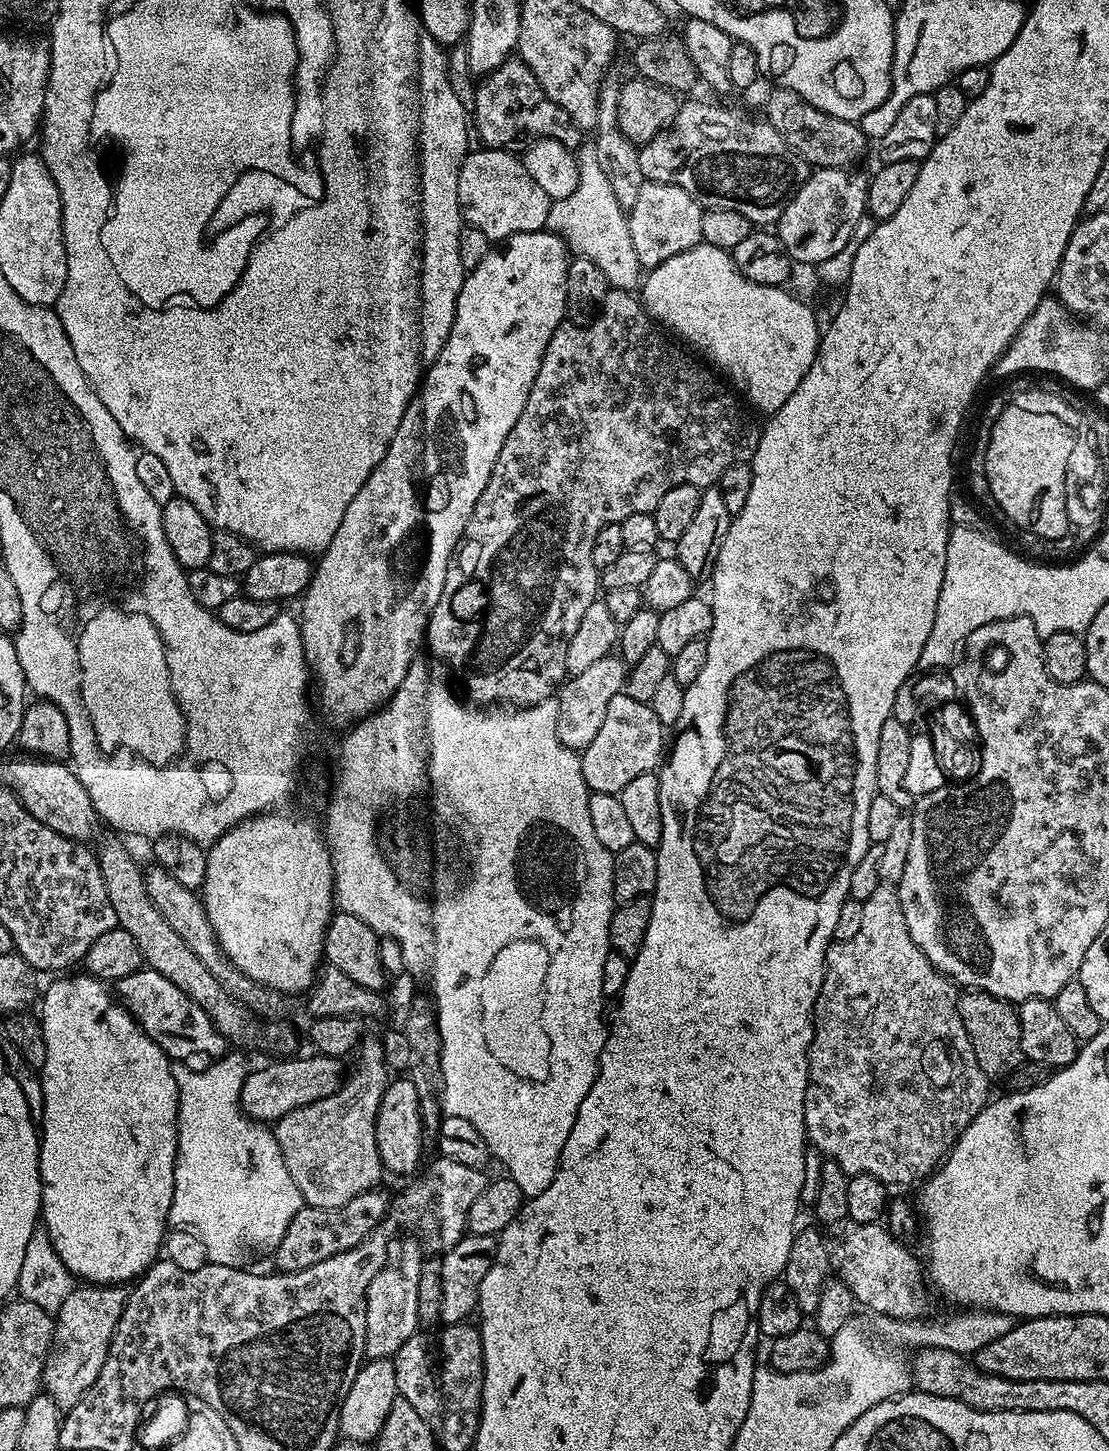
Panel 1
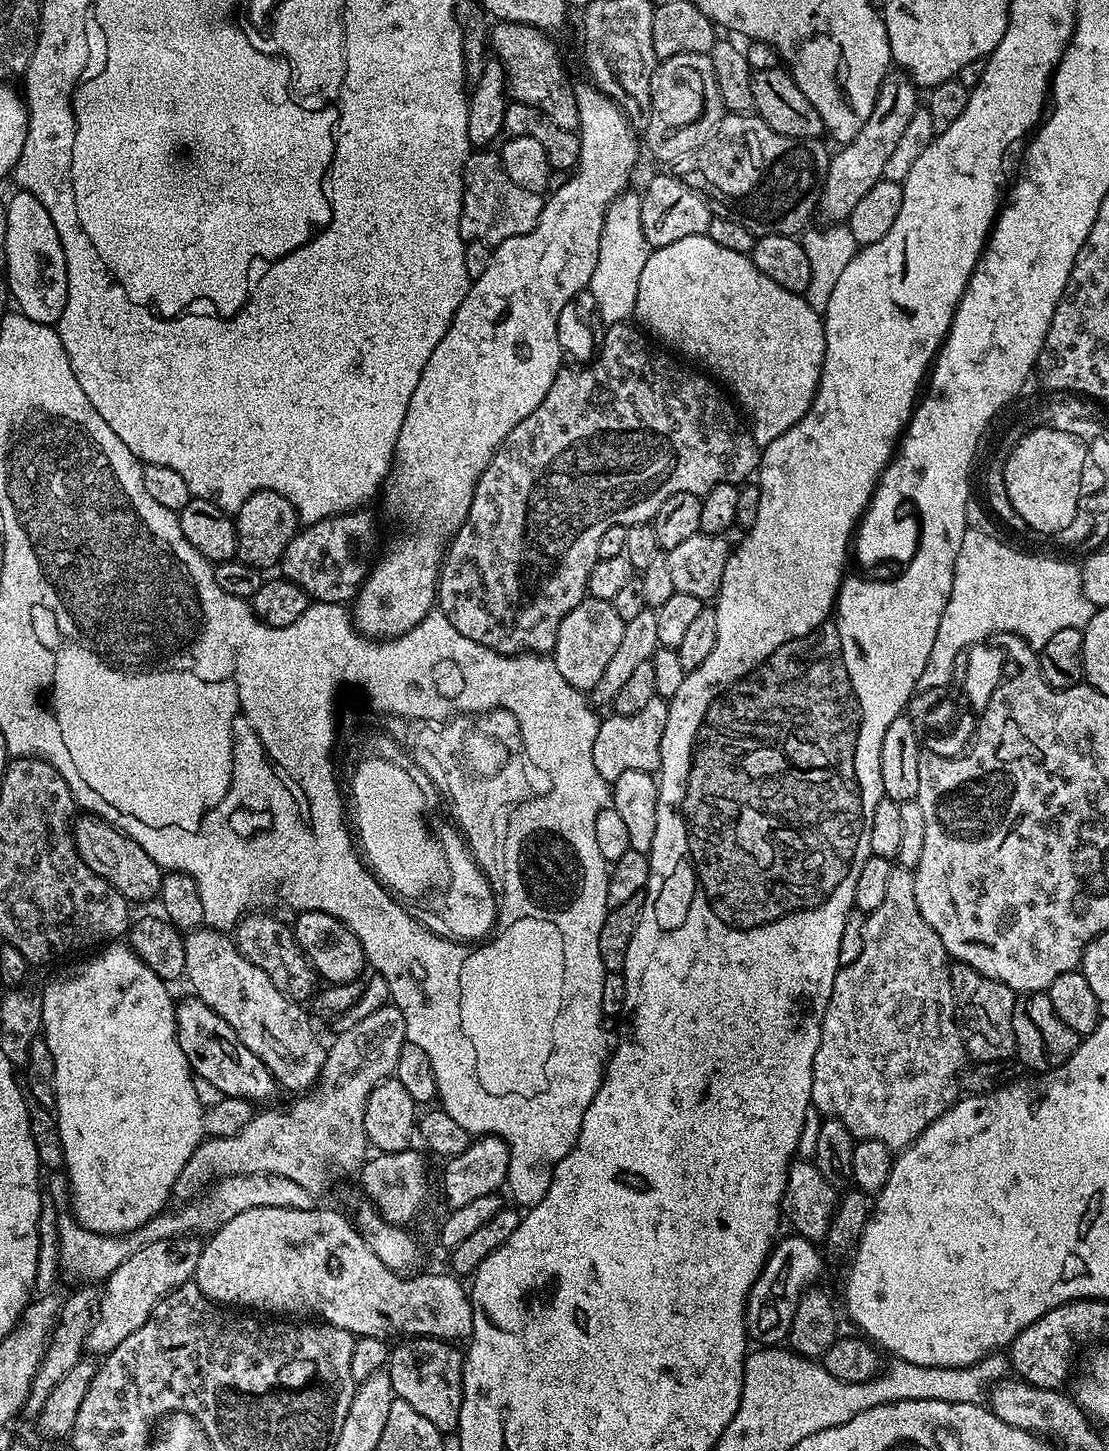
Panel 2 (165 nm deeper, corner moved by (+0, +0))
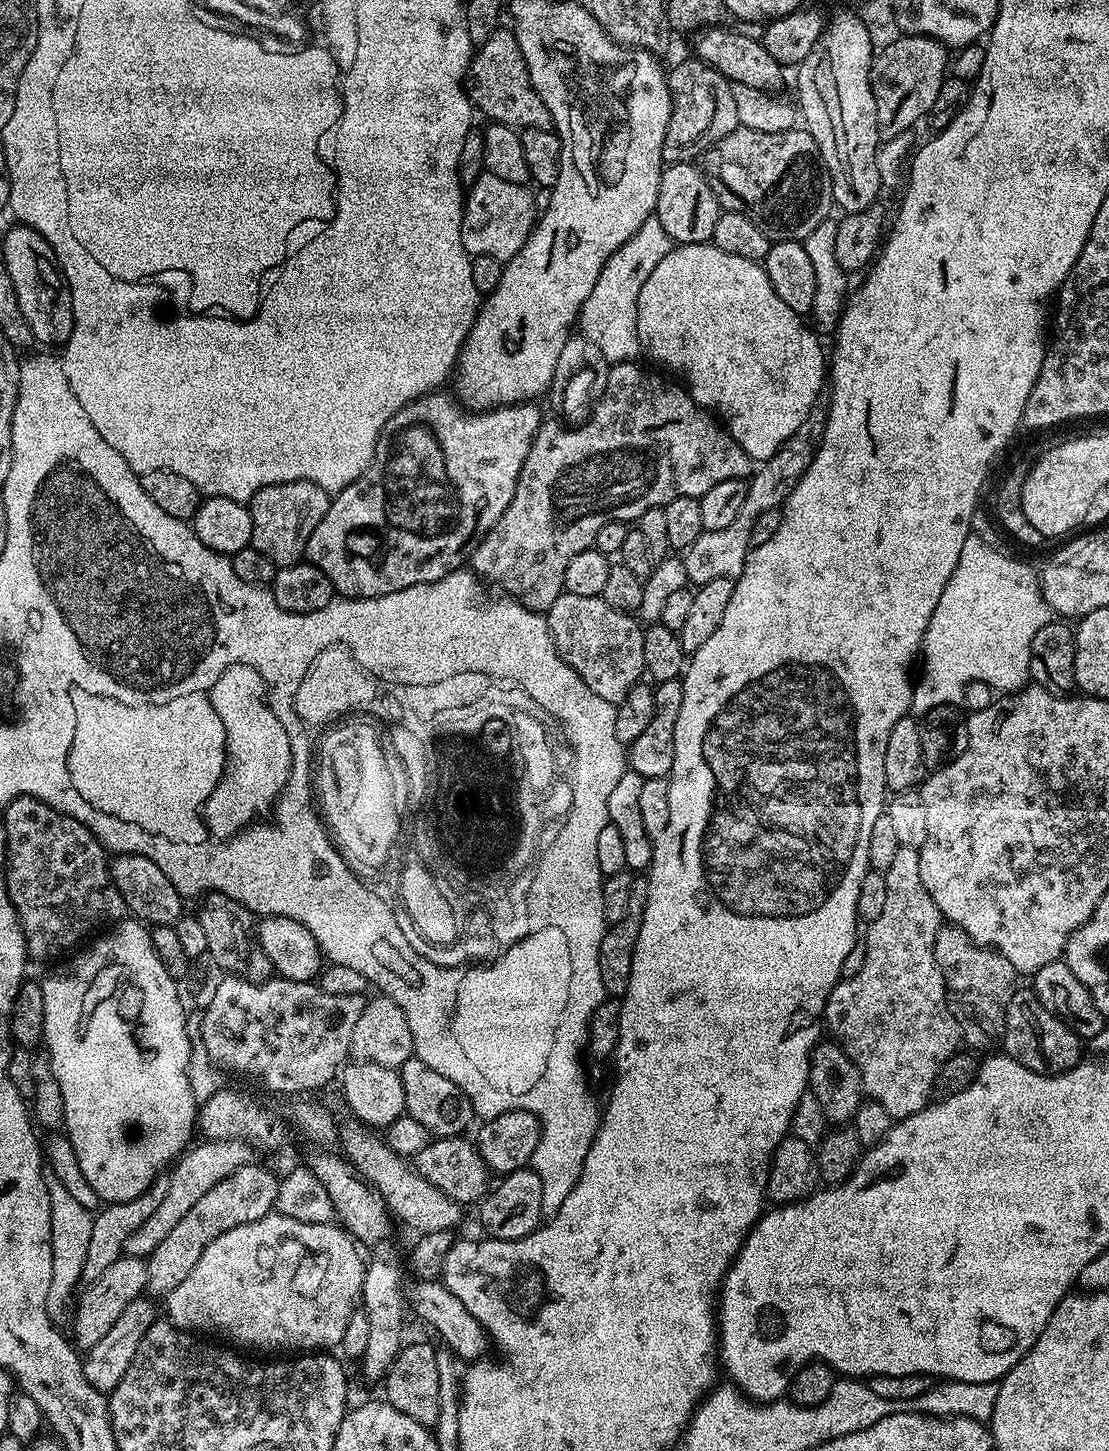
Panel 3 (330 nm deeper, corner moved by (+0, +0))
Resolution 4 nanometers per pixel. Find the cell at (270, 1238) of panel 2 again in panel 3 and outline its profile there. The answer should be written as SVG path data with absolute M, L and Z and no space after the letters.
M273 1210L258 1218L258 1222L246 1222L246 1226L234 1226L226 1234L218 1234L202 1250L194 1270L166 1298L167 1319L193 1334L217 1332L221 1341L240 1350L257 1348L272 1352L268 1354L300 1354L305 1350L335 1349L361 1299L366 1260L360 1257L359 1250L357 1241L335 1223L307 1224Z

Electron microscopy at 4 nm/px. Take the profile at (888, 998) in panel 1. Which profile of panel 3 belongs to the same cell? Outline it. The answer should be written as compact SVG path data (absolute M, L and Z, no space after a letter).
M900 848L898 855L895 856L894 862L890 866L890 870L886 870L883 874L886 878L886 907L883 908L882 914L878 914L878 918L874 918L867 925L868 937L863 937L862 940L866 950L866 958L862 962L862 970L858 970L858 974L841 979L840 983L833 986L831 994L828 995L828 1004L824 1007L822 1013L822 1020L823 1023L828 1023L829 1030L836 1035L833 1036L835 1043L843 1048L844 1053L851 1058L858 1070L860 1087L866 1093L867 1099L876 1101L877 1104L882 1106L882 1110L889 1112L892 1117L903 1118L905 1116L913 1116L918 1110L928 1107L934 1096L938 1070L949 1058L956 1055L961 1047L962 1037L954 1014L950 1014L950 1006L944 989L944 979L934 958L934 942L938 938L938 930L942 927L942 917L938 906L934 906L934 898L930 898L930 894L926 894L926 886L922 886L920 849Z

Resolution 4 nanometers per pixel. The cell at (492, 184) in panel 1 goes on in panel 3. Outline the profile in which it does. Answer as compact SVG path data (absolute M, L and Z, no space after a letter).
M488 171L481 172L479 178L467 189L464 197L464 217L462 218L462 246L466 246L469 256L498 258L506 262L522 250L526 238L536 227L538 204L523 184L506 182Z

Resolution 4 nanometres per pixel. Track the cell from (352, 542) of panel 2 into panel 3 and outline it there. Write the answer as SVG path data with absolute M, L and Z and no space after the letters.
M433 390L427 396L420 396L417 400L411 400L398 414L386 422L380 436L376 439L376 453L372 459L372 465L364 471L350 486L346 486L341 492L331 497L326 518L318 522L314 534L310 534L308 551L306 553L307 563L318 566L326 578L330 578L333 589L341 597L353 600L369 600L375 596L394 594L398 590L406 590L415 584L429 584L446 578L446 574L461 571L465 567L470 556L470 549L477 543L479 537L486 535L498 522L510 506L510 498L514 498L516 479L520 477L522 466L526 462L526 454L530 454L532 440L538 434L542 423L540 412L532 402L521 402L518 404L505 404L503 408L489 408L487 410L469 410L463 407L451 391Z

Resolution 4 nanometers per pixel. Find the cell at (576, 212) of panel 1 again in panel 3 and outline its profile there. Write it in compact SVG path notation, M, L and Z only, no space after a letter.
M656 215L646 218L642 226L638 226L638 234L634 234L602 266L598 274L598 282L594 282L594 290L590 290L590 298L580 307L579 331L600 351L601 361L609 365L623 364L637 359L641 355L638 338L638 294L646 278L654 271L654 266L666 258L674 247L674 241L662 230L662 222Z

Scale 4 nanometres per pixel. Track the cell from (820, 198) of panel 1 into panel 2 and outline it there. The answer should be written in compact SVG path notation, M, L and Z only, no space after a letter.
M889 74L885 76L882 86L878 90L878 98L874 102L874 110L870 110L870 118L866 122L866 126L862 126L862 130L858 130L858 134L849 144L843 145L839 149L840 153L833 155L828 161L828 173L824 179L824 189L820 195L818 205L818 216L821 216L825 225L831 226L847 221L850 210L854 210L854 206L858 206L858 201L866 195L866 190L870 190L870 186L874 186L879 180L884 179L884 167L886 161L890 159L890 153L894 151L894 146L898 146L898 138L902 138L902 133L906 131L906 126L910 122L910 118L914 118L914 114L921 107L922 100L916 97L918 93L917 85L913 84L907 76L903 74Z

